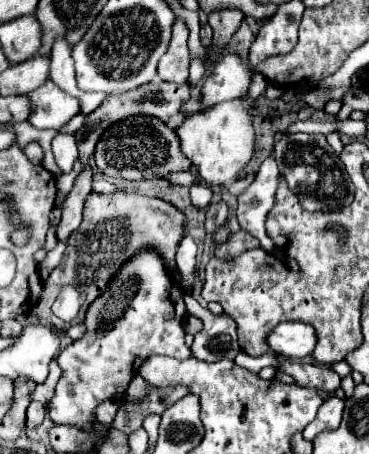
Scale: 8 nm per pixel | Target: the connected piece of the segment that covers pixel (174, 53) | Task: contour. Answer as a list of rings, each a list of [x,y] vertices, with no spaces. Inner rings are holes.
[[[176,18],[174,30],[172,30],[172,40],[158,64],[158,76],[164,82],[174,82],[174,84],[188,84],[188,28],[184,20]]]

